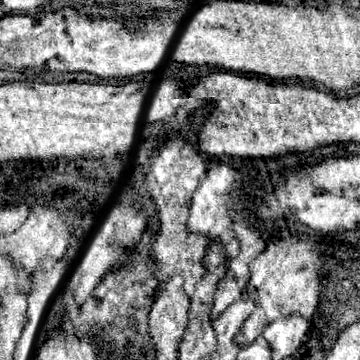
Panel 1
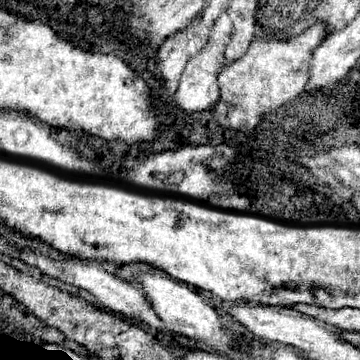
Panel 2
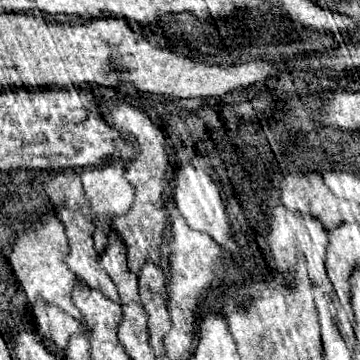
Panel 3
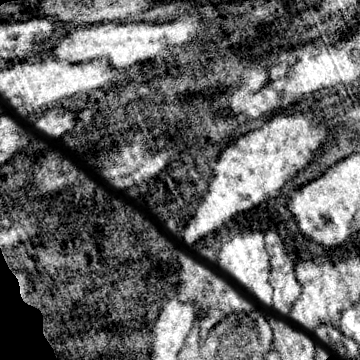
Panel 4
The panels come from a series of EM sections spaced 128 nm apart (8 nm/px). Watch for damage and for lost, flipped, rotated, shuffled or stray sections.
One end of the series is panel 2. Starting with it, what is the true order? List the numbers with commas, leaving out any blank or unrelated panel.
2, 4, 1, 3

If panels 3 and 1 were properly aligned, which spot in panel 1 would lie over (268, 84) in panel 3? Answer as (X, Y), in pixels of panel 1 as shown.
(78, 91)

